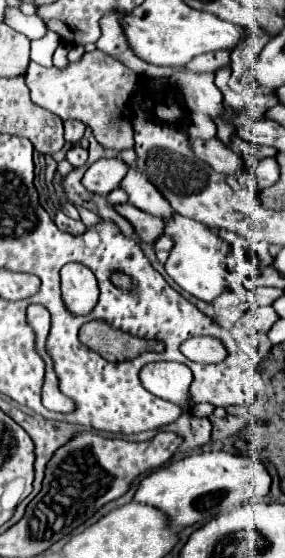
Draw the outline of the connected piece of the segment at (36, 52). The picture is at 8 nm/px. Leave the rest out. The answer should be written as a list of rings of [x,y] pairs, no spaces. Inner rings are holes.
[[[48,32],[44,38],[34,40],[32,42],[32,52],[30,52],[30,60],[44,66],[44,68],[52,68],[52,54],[58,48],[60,40],[56,38],[56,34]]]

